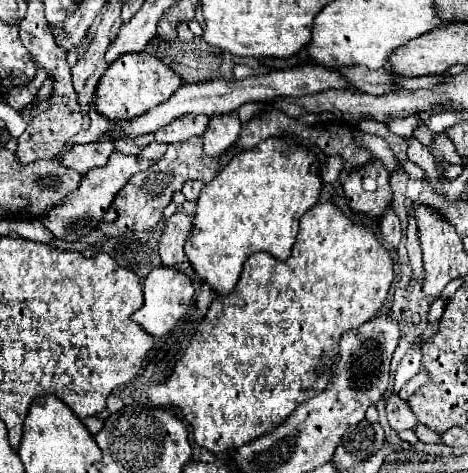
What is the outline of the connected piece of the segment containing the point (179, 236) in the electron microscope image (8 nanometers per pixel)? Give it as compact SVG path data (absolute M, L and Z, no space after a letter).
M175 212L171 218L165 220L165 230L159 240L159 254L161 254L163 266L175 266L187 260L183 246L191 228L193 228L191 216L183 212Z

